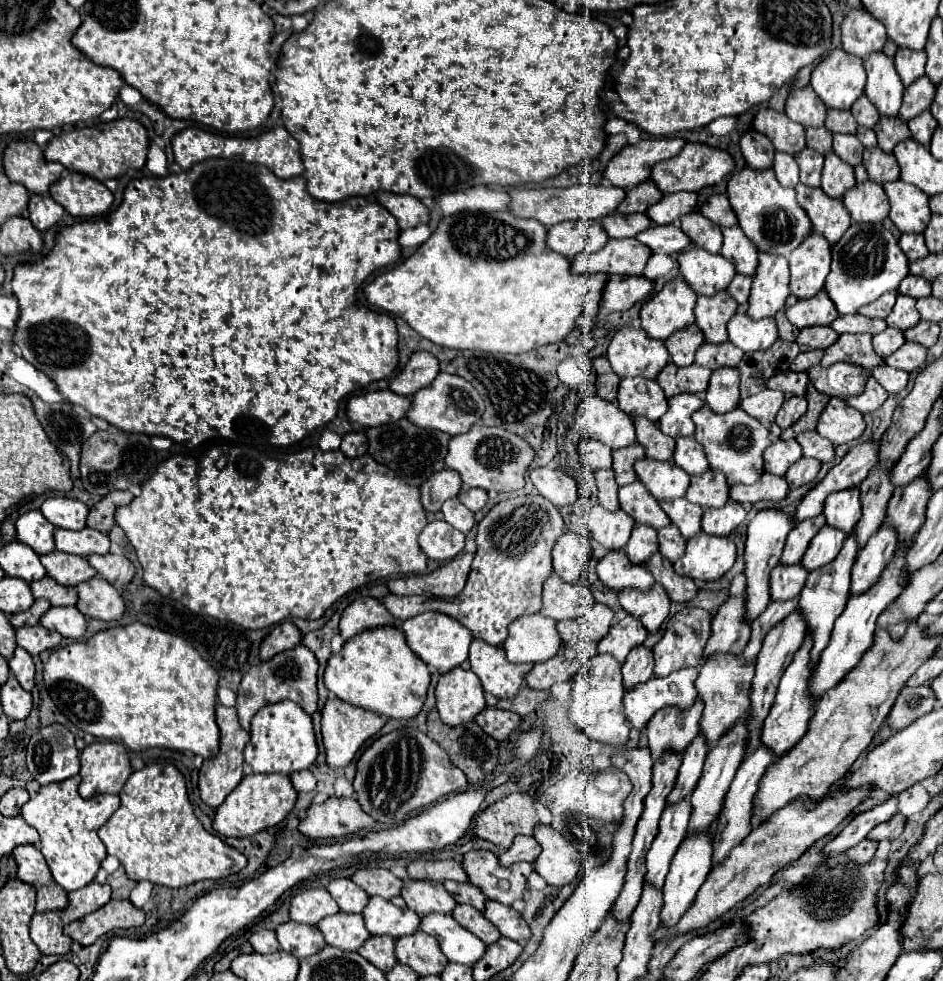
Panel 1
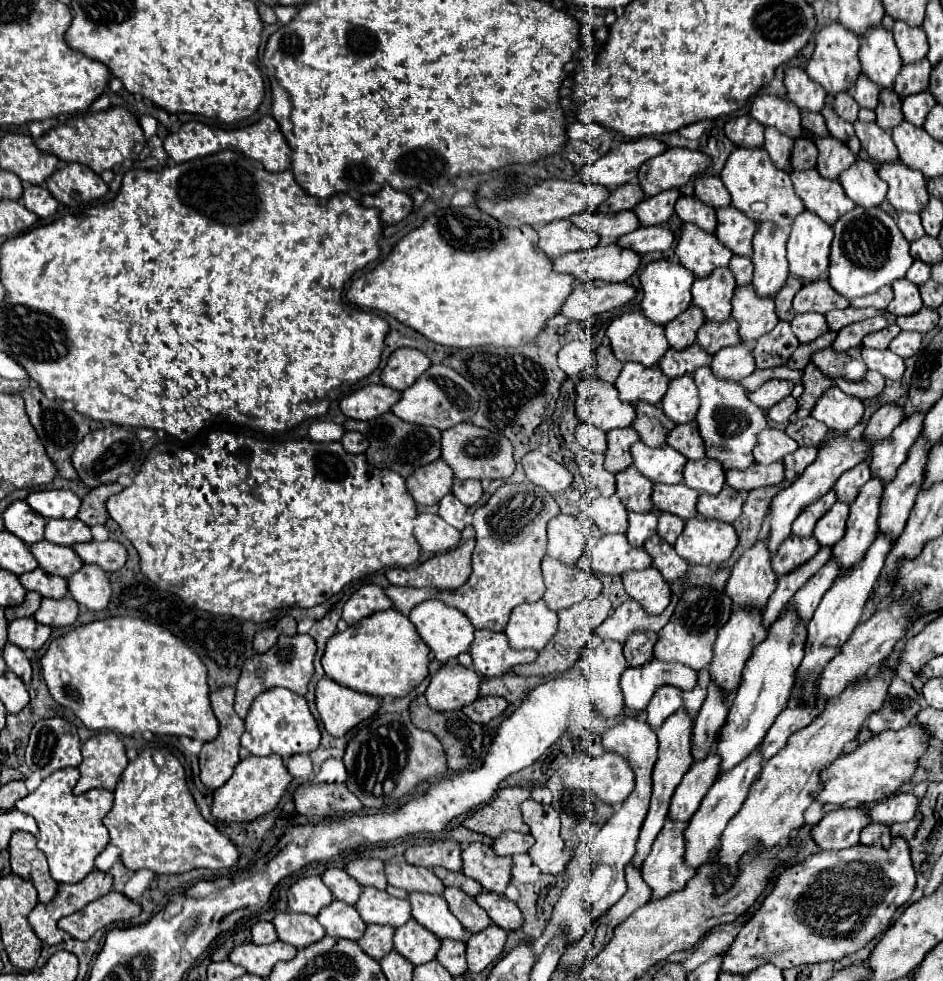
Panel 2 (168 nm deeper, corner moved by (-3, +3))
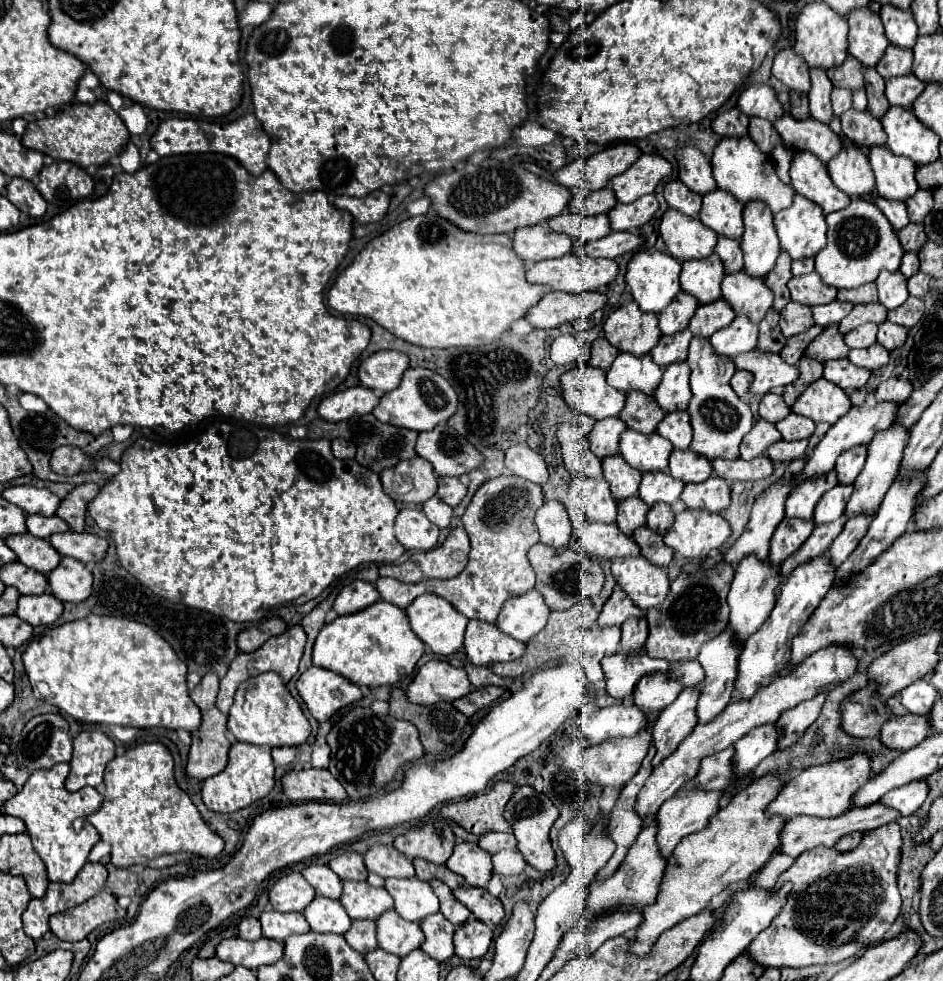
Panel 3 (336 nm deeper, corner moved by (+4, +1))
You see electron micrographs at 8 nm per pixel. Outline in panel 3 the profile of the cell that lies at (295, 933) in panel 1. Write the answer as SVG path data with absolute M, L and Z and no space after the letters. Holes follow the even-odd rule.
M269 910L259 916L259 922L263 928L263 936L271 938L271 940L279 940L279 942L283 942L291 934L305 934L311 930L301 912L285 914L285 912Z

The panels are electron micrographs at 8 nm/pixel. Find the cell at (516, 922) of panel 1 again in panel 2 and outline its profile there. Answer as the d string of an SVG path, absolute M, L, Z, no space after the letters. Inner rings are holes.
M482 892L480 896L476 896L476 902L486 910L490 920L496 926L502 926L506 932L518 930L524 922L520 908L514 902L510 902L506 896L494 892Z

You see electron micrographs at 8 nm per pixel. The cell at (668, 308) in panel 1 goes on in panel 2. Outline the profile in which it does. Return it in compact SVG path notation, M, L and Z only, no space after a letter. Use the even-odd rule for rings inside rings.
M676 260L650 262L644 268L644 272L640 274L640 282L642 282L642 290L644 290L644 300L642 300L640 308L642 308L644 316L658 326L666 326L672 318L680 316L692 304L690 286L694 282L694 274L690 270L686 270L684 266L680 266Z

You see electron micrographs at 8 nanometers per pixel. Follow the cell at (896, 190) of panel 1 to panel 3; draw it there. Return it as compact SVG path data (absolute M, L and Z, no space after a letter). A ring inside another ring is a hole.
M875 144L873 148L869 148L869 160L875 172L879 196L905 202L909 196L917 192L919 188L915 182L917 164L913 164L913 160L893 156L893 152L889 152L885 144L883 146Z

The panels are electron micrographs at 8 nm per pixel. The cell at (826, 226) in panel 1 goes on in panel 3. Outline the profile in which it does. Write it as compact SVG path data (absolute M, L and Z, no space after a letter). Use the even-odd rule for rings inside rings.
M797 152L789 174L795 192L817 202L825 214L837 212L851 202L851 198L845 196L845 192L841 192L829 178L827 166L821 164L821 160L817 160L811 152Z

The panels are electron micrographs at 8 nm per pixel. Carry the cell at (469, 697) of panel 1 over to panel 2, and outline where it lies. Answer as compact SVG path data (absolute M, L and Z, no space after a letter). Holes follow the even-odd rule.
M456 662L444 664L430 680L426 700L434 710L460 710L480 696L480 676Z

